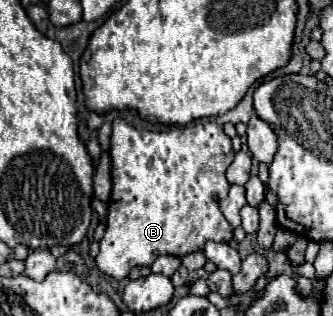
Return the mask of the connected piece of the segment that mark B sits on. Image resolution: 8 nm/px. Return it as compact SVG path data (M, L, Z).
M118 117L112 127L112 197L106 233L96 255L102 273L124 279L132 267L150 267L160 255L184 257L200 251L206 241L232 241L234 227L224 219L220 199L228 195L226 169L236 151L220 125L206 121L172 131L150 131Z

